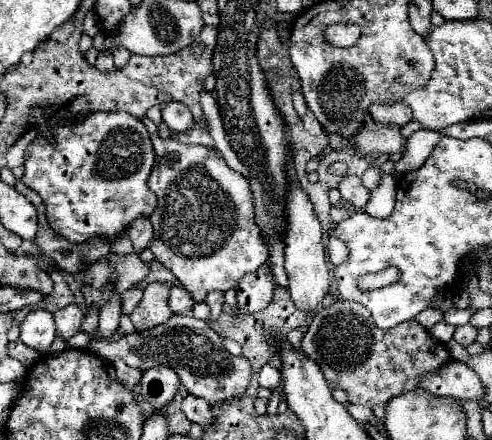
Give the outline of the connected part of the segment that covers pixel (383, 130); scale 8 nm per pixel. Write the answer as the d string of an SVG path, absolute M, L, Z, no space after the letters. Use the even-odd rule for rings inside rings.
M368 119L366 125L360 129L360 133L352 139L356 141L358 155L372 153L374 157L378 157L380 153L404 151L404 145L406 145L406 139L402 137L400 127L380 127L372 119Z

